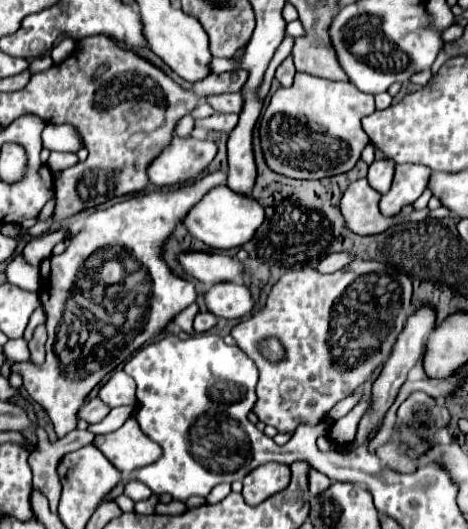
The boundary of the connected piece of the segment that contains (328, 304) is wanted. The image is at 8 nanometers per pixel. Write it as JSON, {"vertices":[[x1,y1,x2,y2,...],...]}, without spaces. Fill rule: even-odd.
{"vertices":[[357,259,341,271,329,275,319,273,313,267,287,271,271,287,265,307,251,313,249,317,245,317,245,321,237,323,231,329,231,337,259,367,257,403,253,407,253,413,259,417,259,421,289,433,293,433,299,423,317,425,319,421,323,421,323,417,337,401,351,395,359,385,369,379,373,369,387,361,391,347,411,311,411,293,411,281,405,275,389,273,389,267,379,261],[269,337,277,337,281,341,287,359,279,363,269,363,261,355,259,343]]}

